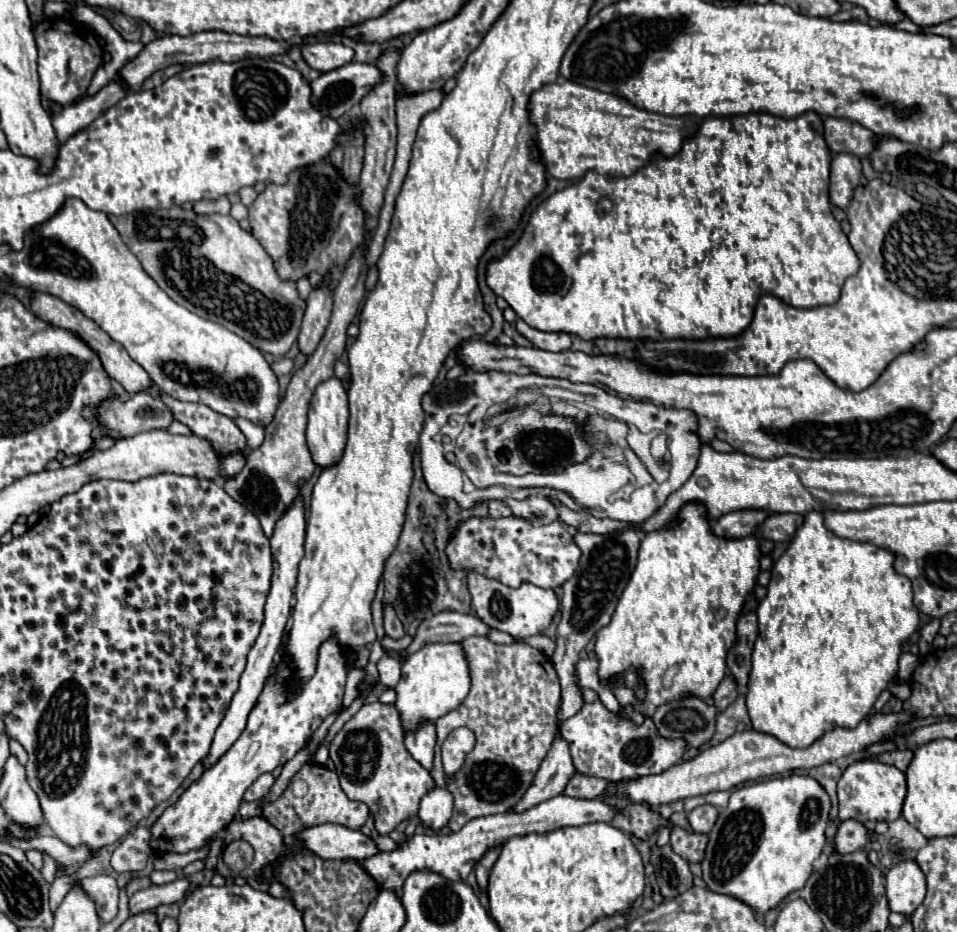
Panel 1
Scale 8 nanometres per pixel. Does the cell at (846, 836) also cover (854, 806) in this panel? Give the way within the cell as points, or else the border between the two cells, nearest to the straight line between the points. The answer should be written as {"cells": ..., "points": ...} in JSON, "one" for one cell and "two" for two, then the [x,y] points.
{"cells":"two","points":[[841,821],[851,819],[869,825]]}

